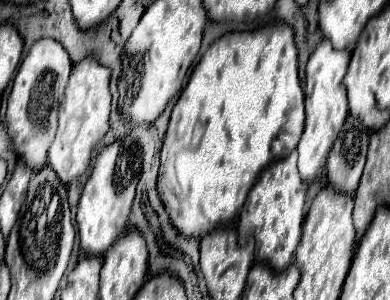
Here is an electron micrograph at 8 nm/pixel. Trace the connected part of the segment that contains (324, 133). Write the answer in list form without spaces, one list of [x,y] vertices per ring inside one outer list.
[[[327,37],[321,39],[321,43],[315,47],[315,51],[309,55],[307,67],[305,67],[305,131],[301,135],[301,141],[297,145],[297,171],[303,177],[303,181],[315,181],[325,173],[325,161],[327,153],[337,139],[343,121],[347,117],[347,97],[343,87],[343,77],[349,65],[349,51],[335,51]]]

